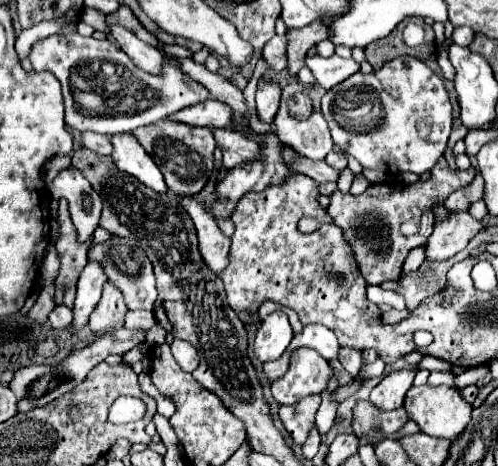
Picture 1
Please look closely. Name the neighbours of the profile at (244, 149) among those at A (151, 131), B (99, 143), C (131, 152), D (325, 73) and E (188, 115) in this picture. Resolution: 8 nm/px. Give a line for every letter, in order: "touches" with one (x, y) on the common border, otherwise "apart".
A: touches (214, 138)
B: apart
C: apart
D: apart
E: touches (220, 127)

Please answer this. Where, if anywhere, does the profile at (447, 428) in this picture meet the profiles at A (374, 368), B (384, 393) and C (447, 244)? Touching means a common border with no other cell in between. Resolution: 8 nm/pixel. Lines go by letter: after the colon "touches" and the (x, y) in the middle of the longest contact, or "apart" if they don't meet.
A: apart
B: touches (405, 396)
C: apart

